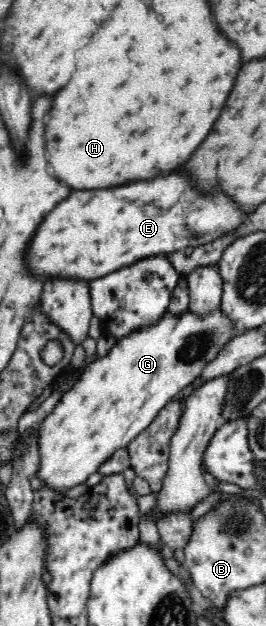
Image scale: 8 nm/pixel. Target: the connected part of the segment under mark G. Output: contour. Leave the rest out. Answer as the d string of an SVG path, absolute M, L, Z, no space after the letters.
M221 305L209 314L193 314L190 309L183 314L165 312L153 326L143 326L133 334L116 341L111 351L93 361L71 388L62 394L55 408L40 423L37 446L39 468L36 476L46 488L59 494L77 484L83 484L95 474L99 464L111 458L119 449L125 449L136 436L145 430L157 413L171 400L188 392L200 376L201 371L223 350L236 332L234 322L224 313Z

